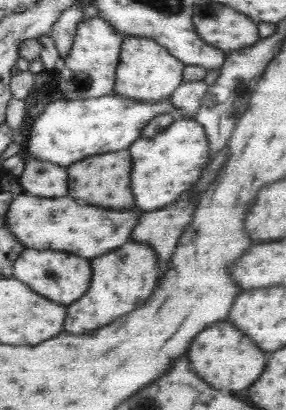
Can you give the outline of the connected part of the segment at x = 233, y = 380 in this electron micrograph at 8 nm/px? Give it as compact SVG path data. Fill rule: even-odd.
M227 321L211 323L211 327L199 331L197 339L191 339L185 357L191 361L191 369L195 371L195 375L199 375L199 379L215 389L229 391L245 389L259 377L265 367L263 351L259 351L241 331L235 331L235 327L231 327Z

